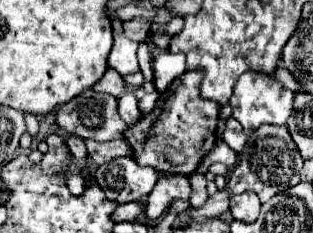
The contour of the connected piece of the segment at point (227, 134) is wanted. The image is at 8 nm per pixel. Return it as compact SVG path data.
M231 116L231 118L227 118L227 122L225 122L225 132L223 132L223 140L235 150L235 152L241 152L243 150L243 146L245 146L245 140L247 140L247 136L243 134L243 130L241 130L241 124Z

